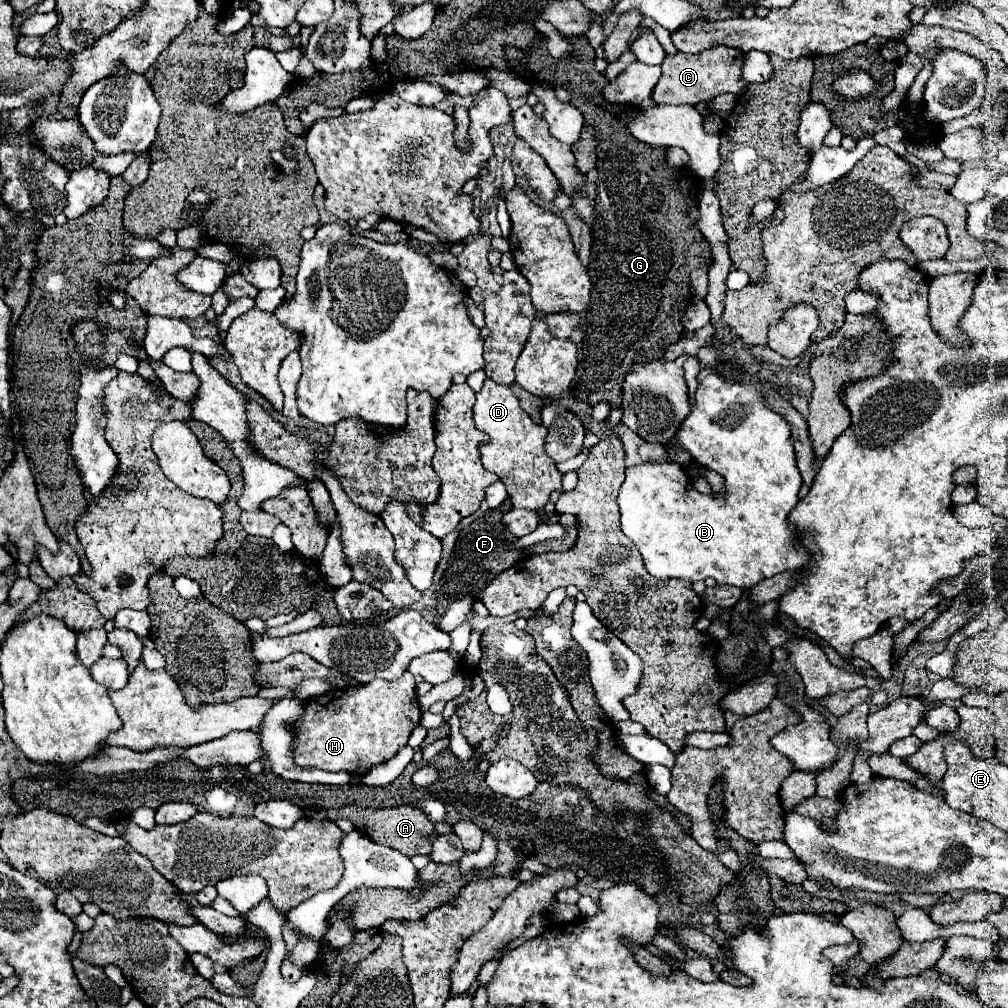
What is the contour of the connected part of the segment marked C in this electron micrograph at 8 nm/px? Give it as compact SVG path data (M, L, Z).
M717 45L713 49L705 49L705 53L697 53L697 55L689 55L689 53L667 55L661 63L663 75L657 83L657 87L653 89L653 99L657 103L669 103L669 105L683 105L683 103L697 105L703 101L713 101L721 93L733 93L735 97L739 97L739 93L745 93L745 89L749 87L749 83L741 75L743 61L745 61L745 53L741 53L739 49L729 49L727 45Z

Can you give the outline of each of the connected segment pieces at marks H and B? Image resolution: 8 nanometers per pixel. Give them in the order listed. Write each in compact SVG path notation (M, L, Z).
M411 673L391 682L377 678L357 687L331 689L305 703L305 715L297 723L295 763L299 767L365 775L373 765L391 759L407 743L419 721L421 707Z
M703 369L699 373L699 387L695 393L695 407L679 429L677 441L691 453L695 463L717 471L725 479L725 491L701 495L693 489L689 475L677 461L637 465L625 471L625 481L619 489L619 509L623 533L637 545L643 555L647 571L655 579L687 579L691 583L713 577L719 585L735 585L741 589L753 587L759 581L783 571L795 571L811 561L809 549L801 545L795 525L787 521L789 511L797 505L803 479L799 475L795 449L791 439L791 425L781 413L765 405L765 391L777 389L771 381L761 385L727 385L715 373Z

